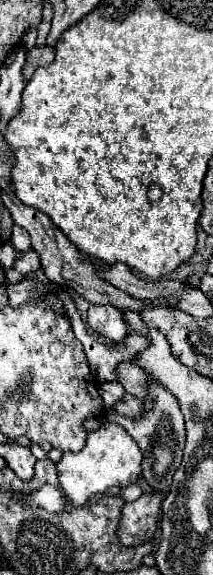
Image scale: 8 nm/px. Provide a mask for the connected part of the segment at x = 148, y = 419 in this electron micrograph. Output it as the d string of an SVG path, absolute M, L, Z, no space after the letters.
M149 379L149 395L151 397L145 401L147 413L143 415L143 419L122 418L122 416L116 416L116 412L112 409L110 409L107 419L121 425L137 441L137 445L143 453L143 477L147 479L147 483L153 489L167 493L169 485L171 485L171 477L177 471L177 467L181 465L183 447L185 447L185 425L183 425L183 415L181 415L181 409L179 409L179 403L175 401L175 397L171 397L171 393L167 393L153 379Z

